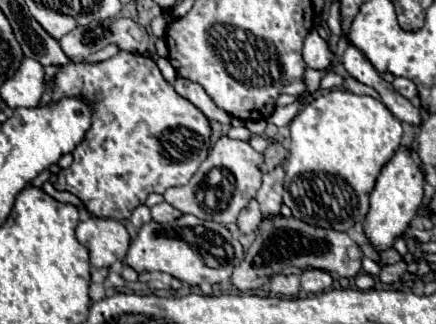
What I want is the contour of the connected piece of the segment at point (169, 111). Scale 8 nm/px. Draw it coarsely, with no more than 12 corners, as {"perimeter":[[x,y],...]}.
{"perimeter":[[150,57],[58,67],[92,125],[54,189],[130,219],[186,185],[208,119]]}

